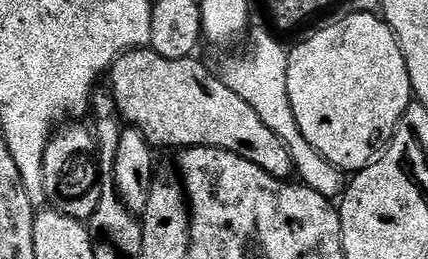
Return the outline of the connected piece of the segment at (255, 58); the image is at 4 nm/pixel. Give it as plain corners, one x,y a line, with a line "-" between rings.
258,30
252,34
249,35
250,47
243,54
238,54
235,58
226,58
216,66
218,79
228,88
232,88
232,92
236,92
236,96
246,101
255,110
256,116
264,120
264,125
272,128
276,136
280,136
280,140
292,156
294,174
301,185
312,188
312,192
320,192
320,196
325,198
341,199
348,185
347,171
324,160
324,156
320,156
320,152
316,152
316,148
312,148
308,140
304,140
304,132
300,132
300,124
296,124
296,112
292,112
292,100
288,100
290,55
287,47
282,47
266,30

